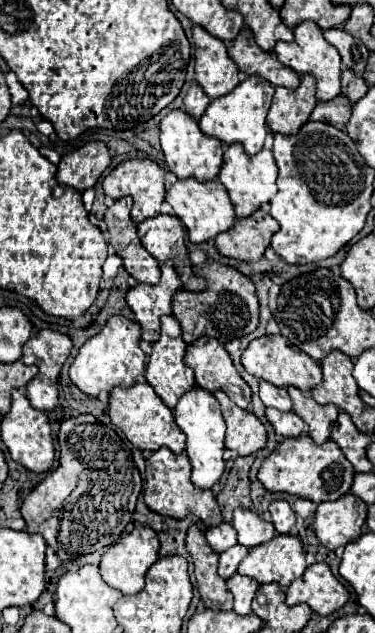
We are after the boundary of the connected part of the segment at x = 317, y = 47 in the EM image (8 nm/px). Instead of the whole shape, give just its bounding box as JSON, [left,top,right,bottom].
[275,22,341,102]

